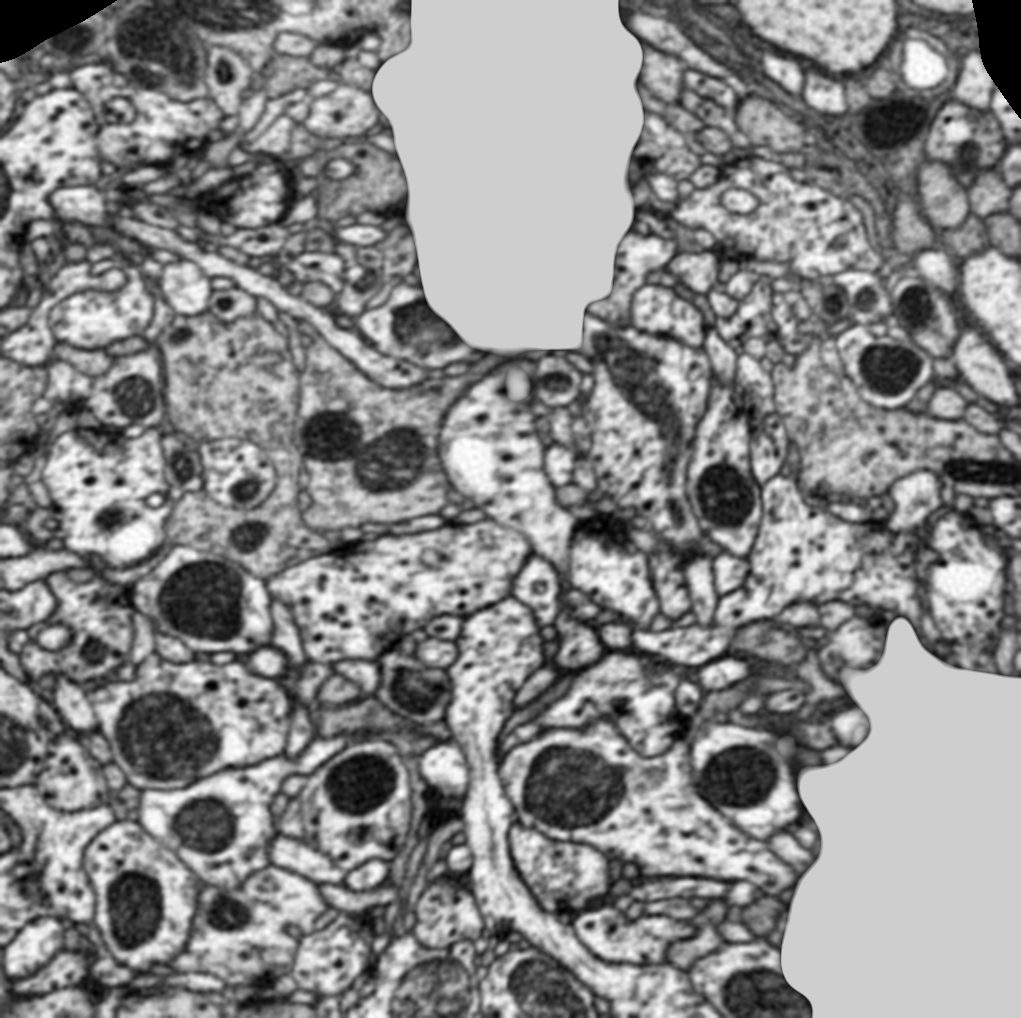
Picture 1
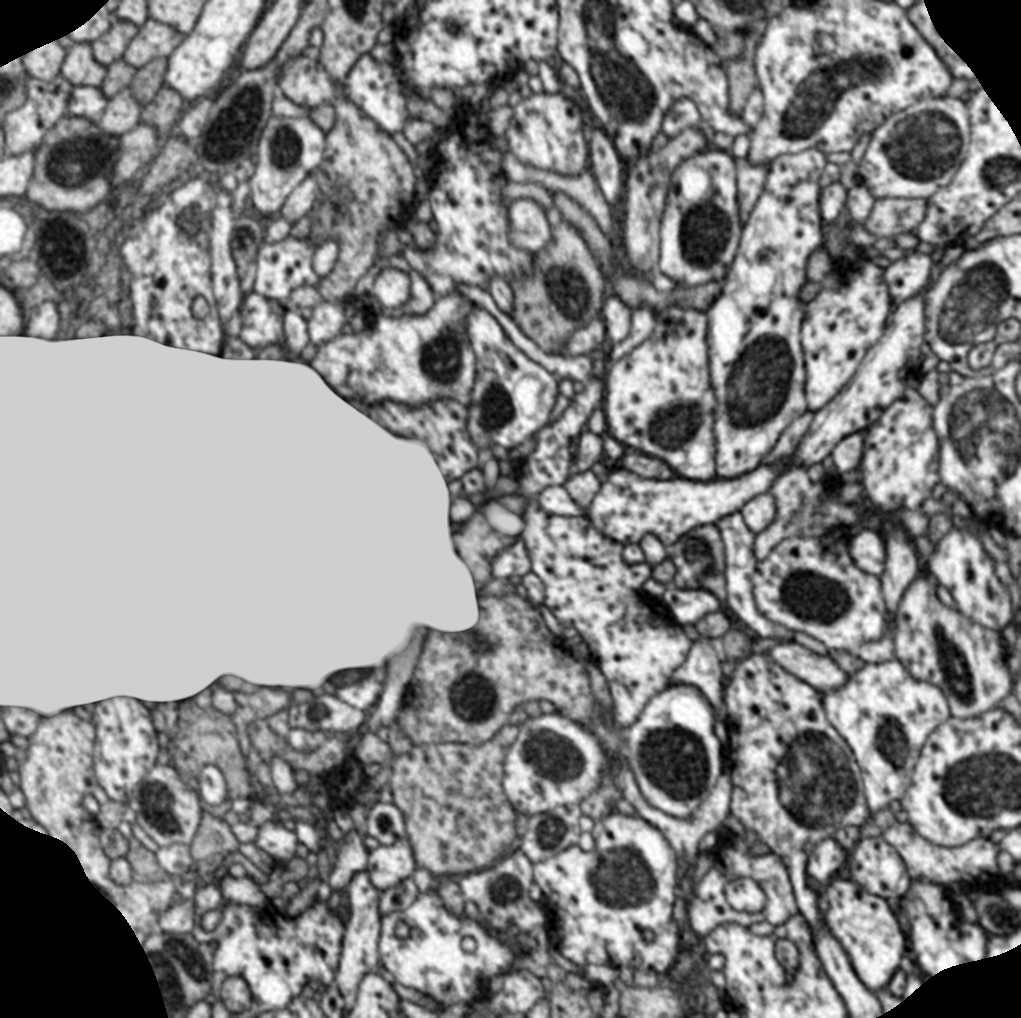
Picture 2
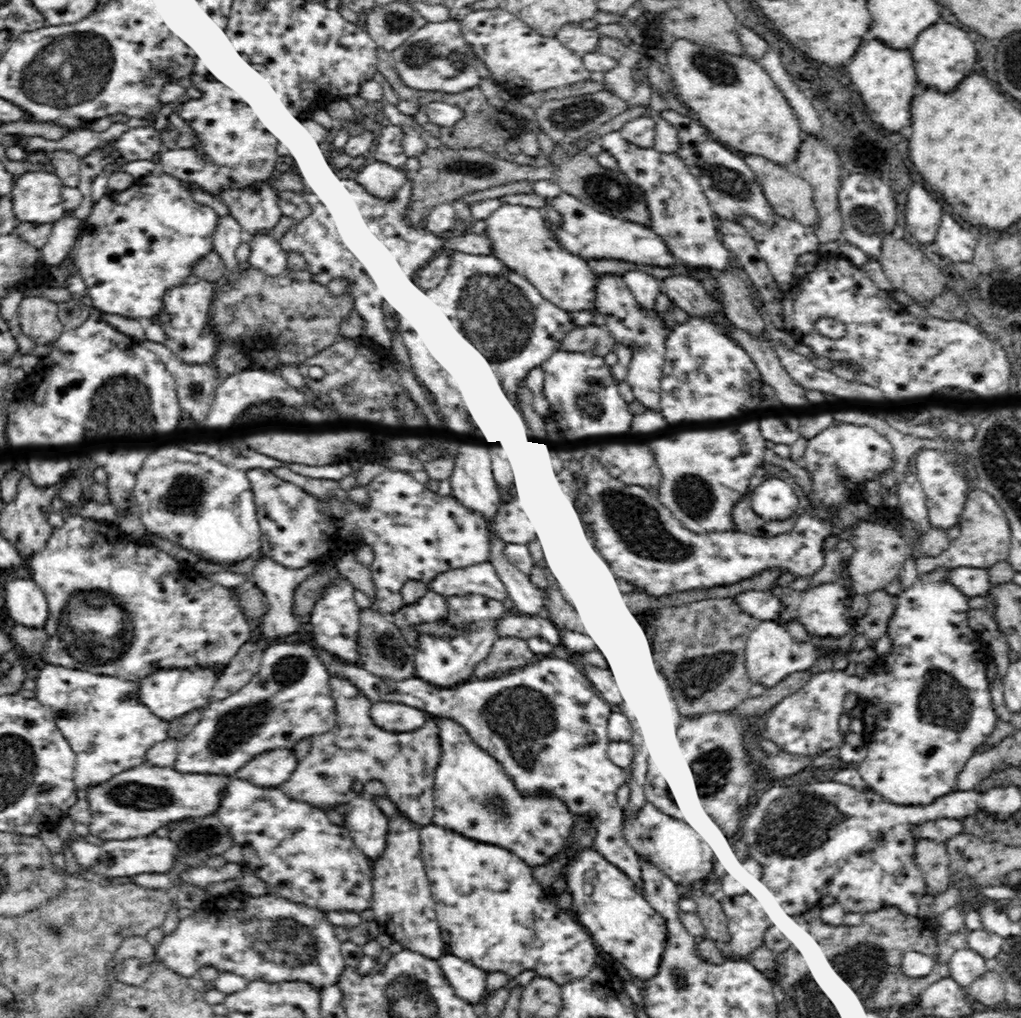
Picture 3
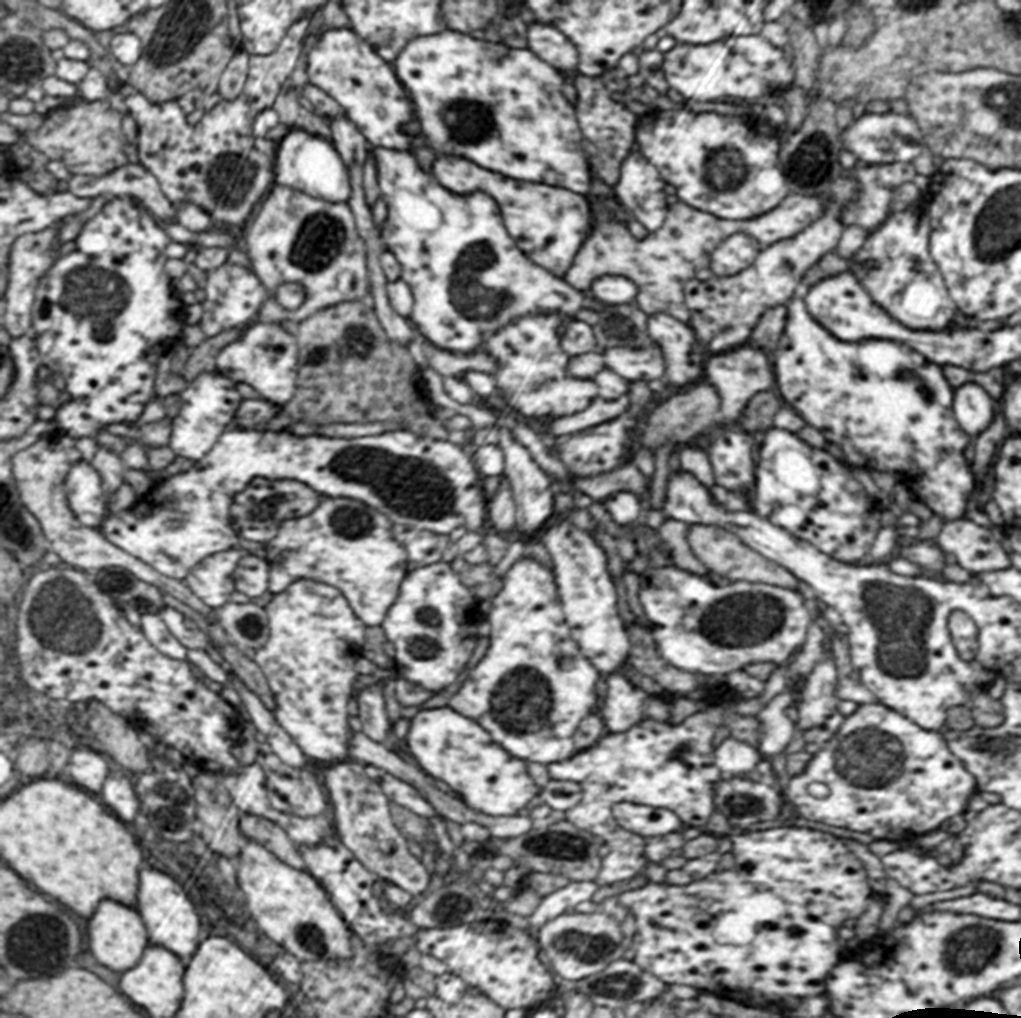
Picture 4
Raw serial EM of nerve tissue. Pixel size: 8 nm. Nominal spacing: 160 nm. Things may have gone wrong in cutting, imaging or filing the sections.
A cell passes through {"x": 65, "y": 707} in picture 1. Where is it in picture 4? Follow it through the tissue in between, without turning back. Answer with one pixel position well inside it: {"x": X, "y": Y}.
{"x": 973, "y": 406}

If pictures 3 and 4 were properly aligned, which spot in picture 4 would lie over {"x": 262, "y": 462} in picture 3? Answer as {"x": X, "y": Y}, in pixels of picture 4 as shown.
{"x": 754, "y": 533}

